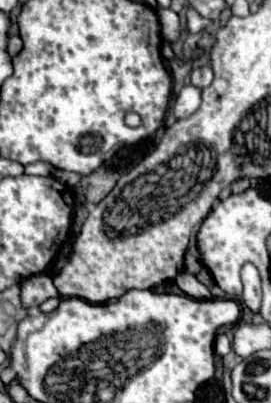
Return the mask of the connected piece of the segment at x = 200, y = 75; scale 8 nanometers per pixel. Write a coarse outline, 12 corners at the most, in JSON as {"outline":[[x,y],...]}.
{"outline":[[209,65],[193,69],[191,84],[203,89],[212,83]]}

